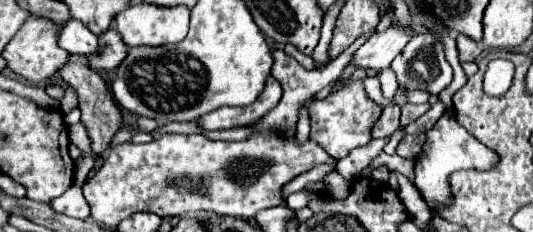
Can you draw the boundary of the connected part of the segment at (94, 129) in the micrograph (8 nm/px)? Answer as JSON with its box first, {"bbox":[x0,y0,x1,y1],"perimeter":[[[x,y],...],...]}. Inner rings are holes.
{"bbox":[60,55,122,157],"perimeter":[[[70,55],[70,61],[64,65],[64,69],[60,71],[60,75],[78,93],[78,101],[82,105],[80,107],[82,109],[82,123],[86,123],[88,133],[90,133],[90,139],[92,139],[92,153],[96,157],[104,157],[106,151],[112,145],[114,135],[118,133],[118,129],[122,125],[122,113],[118,111],[118,107],[114,103],[114,97],[108,91],[106,81],[94,69],[90,69],[86,65],[86,57],[82,57],[82,55]]]}

